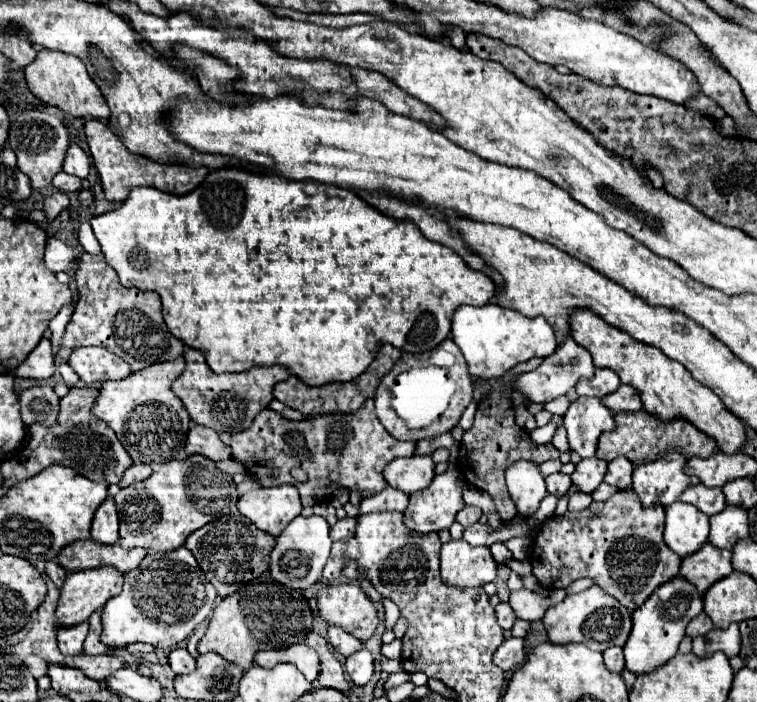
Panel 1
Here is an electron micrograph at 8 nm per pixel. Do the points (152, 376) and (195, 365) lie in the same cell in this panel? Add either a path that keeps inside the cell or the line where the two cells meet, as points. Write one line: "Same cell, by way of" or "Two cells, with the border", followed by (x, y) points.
Two cells, with the border (183, 356), (185, 370), (180, 374), (179, 378), (174, 380), (171, 389), (180, 398), (182, 404), (184, 404), (184, 408), (188, 411), (192, 423)

